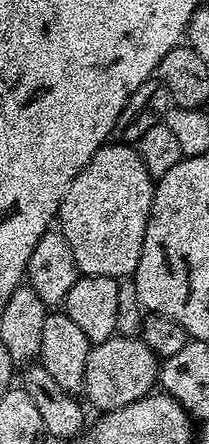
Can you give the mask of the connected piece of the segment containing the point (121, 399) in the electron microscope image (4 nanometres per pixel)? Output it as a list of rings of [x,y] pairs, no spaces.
[[[118,336],[97,342],[92,345],[89,352],[89,360],[85,360],[85,380],[83,381],[82,393],[96,406],[96,411],[106,412],[125,408],[125,404],[133,404],[137,400],[146,398],[156,389],[161,362],[149,347],[143,343],[142,337],[120,338]]]

